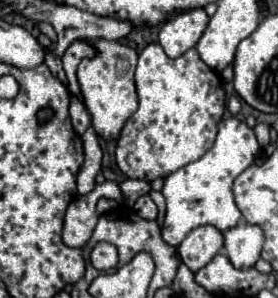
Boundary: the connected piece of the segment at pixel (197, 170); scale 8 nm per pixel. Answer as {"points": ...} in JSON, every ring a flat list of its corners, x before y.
{"points":[[229,117,219,123,219,133,213,147,197,161,181,167,179,171,165,177,163,195,167,199,167,213,161,237,169,245,179,245,195,227,213,225,221,233,237,225,241,219,241,211,237,209,233,197,233,181,241,175,249,165,255,163,257,155,261,153,261,145,251,127,243,121]]}

